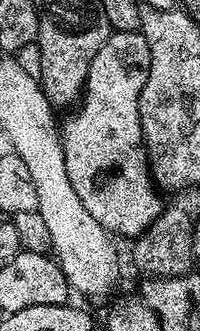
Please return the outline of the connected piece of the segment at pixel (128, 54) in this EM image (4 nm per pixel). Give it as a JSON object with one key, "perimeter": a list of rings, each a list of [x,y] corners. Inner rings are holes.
{"perimeter":[[[113,31],[112,36],[106,41],[106,45],[102,45],[102,49],[98,49],[98,53],[94,57],[94,61],[90,61],[90,73],[86,77],[86,85],[84,86],[84,94],[79,100],[78,108],[80,112],[72,115],[68,120],[62,123],[62,140],[64,142],[64,157],[66,159],[66,177],[70,177],[70,185],[74,185],[74,193],[78,193],[82,205],[86,205],[90,217],[94,217],[94,221],[98,221],[98,225],[102,225],[113,236],[130,235],[129,237],[137,237],[143,234],[151,223],[160,215],[162,210],[161,192],[152,181],[152,173],[148,169],[148,150],[144,148],[144,134],[142,133],[142,125],[140,124],[140,114],[138,113],[138,101],[140,100],[140,90],[142,85],[146,85],[146,77],[150,73],[150,45],[146,45],[146,37],[138,31]]]}

